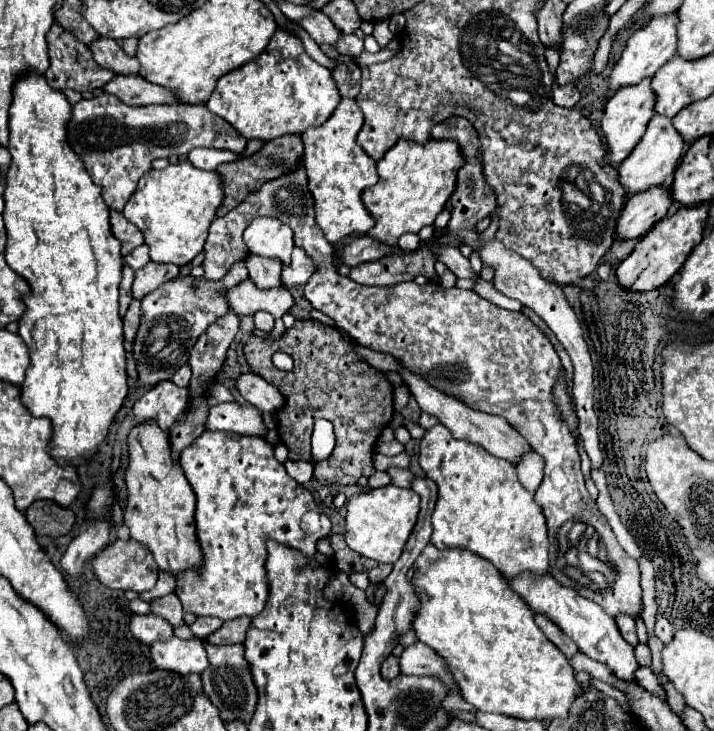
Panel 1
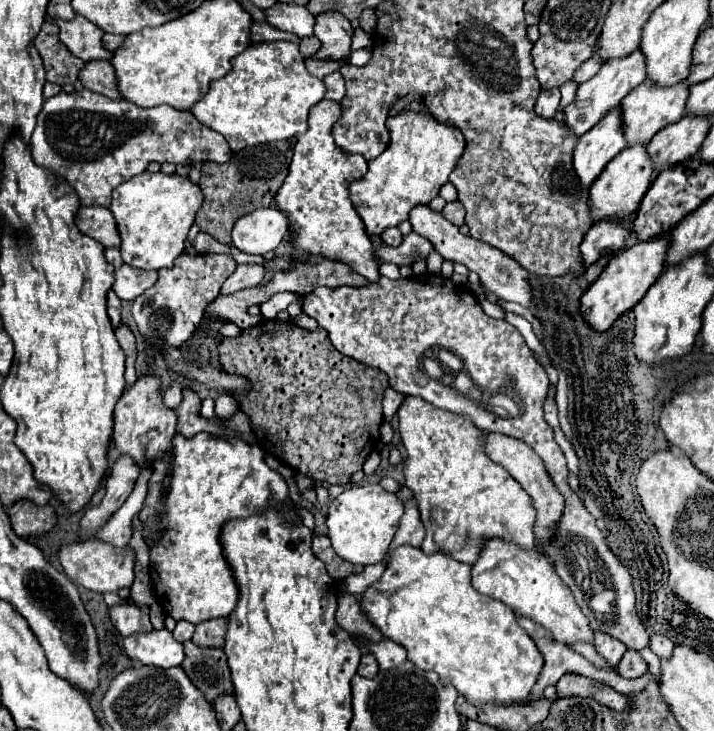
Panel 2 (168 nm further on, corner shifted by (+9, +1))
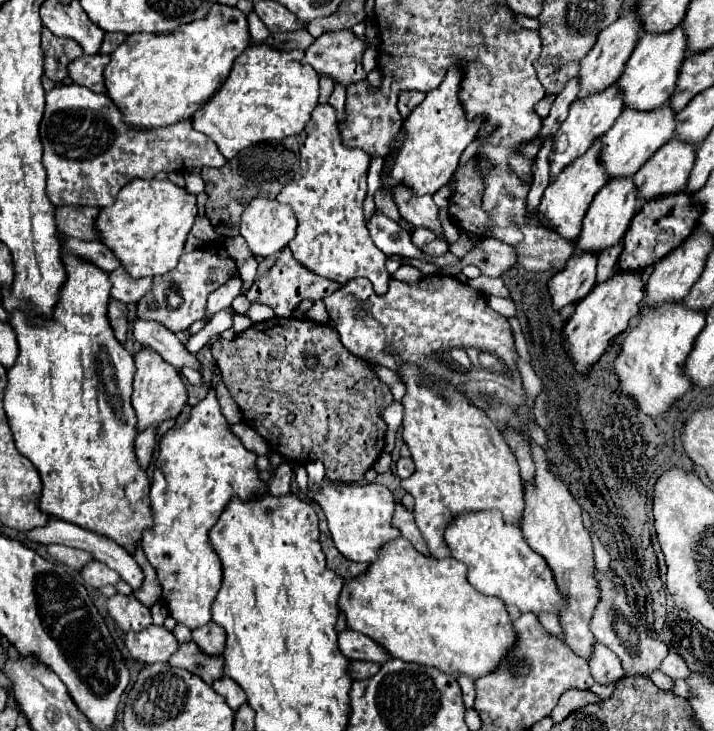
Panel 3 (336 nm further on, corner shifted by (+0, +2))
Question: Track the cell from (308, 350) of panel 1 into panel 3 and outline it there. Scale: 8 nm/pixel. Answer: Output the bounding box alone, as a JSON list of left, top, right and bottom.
[211,318,393,482]

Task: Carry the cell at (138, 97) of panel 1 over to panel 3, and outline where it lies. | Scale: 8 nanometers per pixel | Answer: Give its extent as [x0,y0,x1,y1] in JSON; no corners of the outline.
[67,56,109,92]

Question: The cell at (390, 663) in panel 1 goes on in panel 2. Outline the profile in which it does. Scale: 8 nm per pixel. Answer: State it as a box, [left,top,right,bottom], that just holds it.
[358,655,378,677]

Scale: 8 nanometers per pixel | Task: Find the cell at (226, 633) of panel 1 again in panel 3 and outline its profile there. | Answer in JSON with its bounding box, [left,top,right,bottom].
[193,622,225,656]

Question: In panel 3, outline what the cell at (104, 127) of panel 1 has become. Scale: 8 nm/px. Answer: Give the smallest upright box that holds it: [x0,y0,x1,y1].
[39,84,227,208]

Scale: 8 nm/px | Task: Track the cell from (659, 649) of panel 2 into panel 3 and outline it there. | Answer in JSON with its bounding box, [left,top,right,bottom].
[661,652,689,680]

